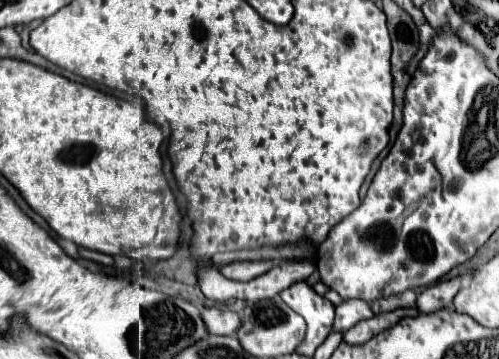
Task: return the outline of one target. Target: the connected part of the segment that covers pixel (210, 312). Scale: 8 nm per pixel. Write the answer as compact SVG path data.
M215 306L203 308L203 310L201 310L201 318L203 318L209 334L233 336L233 334L237 332L237 328L241 326L237 312L221 310L221 308L215 308Z

